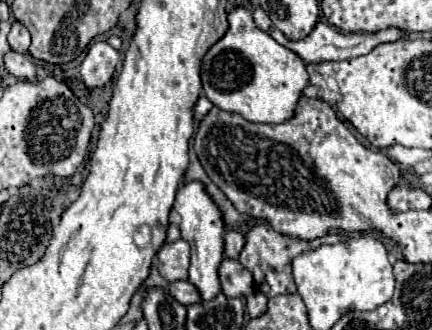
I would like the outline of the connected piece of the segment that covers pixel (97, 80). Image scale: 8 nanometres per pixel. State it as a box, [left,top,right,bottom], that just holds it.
[80,42,120,88]

